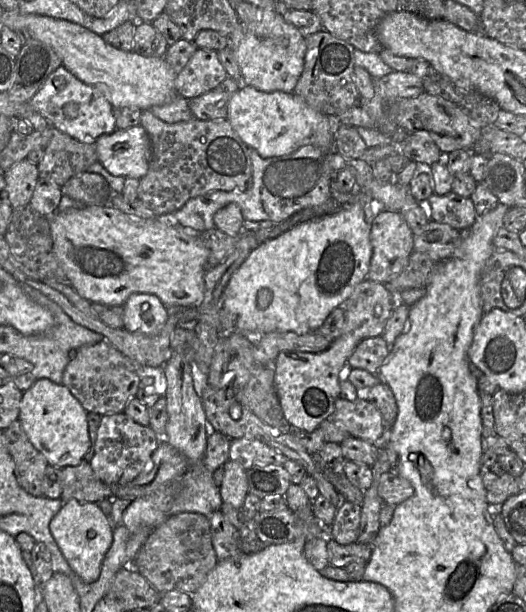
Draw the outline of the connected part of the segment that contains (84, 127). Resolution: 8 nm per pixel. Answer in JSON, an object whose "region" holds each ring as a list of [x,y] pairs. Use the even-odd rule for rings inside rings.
{"region":[[[63,65],[51,73],[44,85],[28,103],[34,111],[48,120],[50,126],[79,141],[94,143],[99,136],[117,130],[113,106],[103,93],[98,88],[81,81]],[[66,103],[73,103],[76,106],[75,117],[64,116],[62,107]]]}

